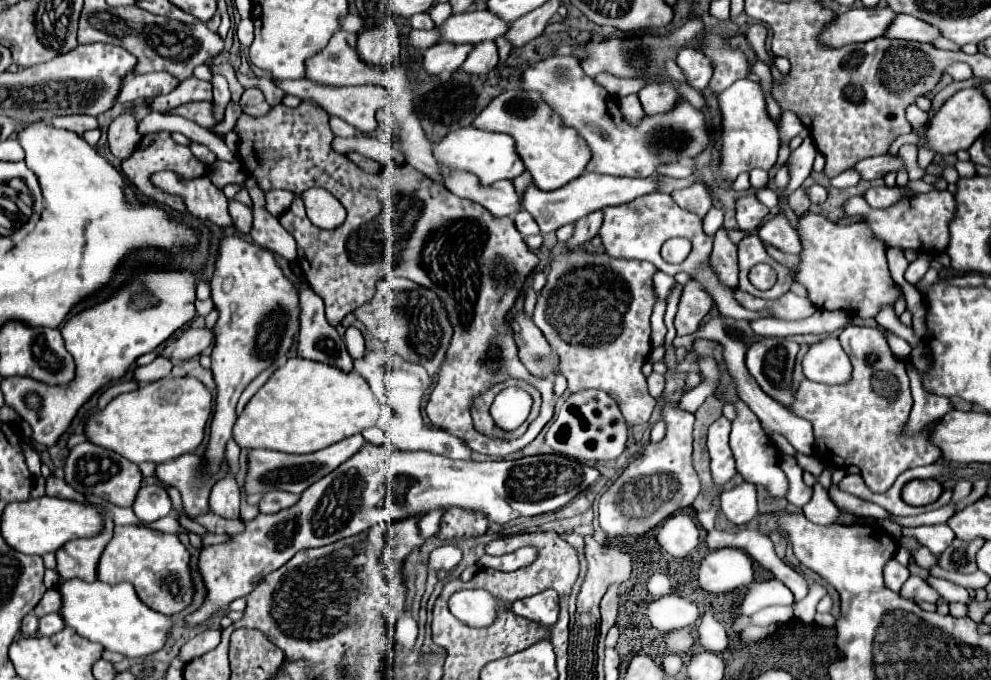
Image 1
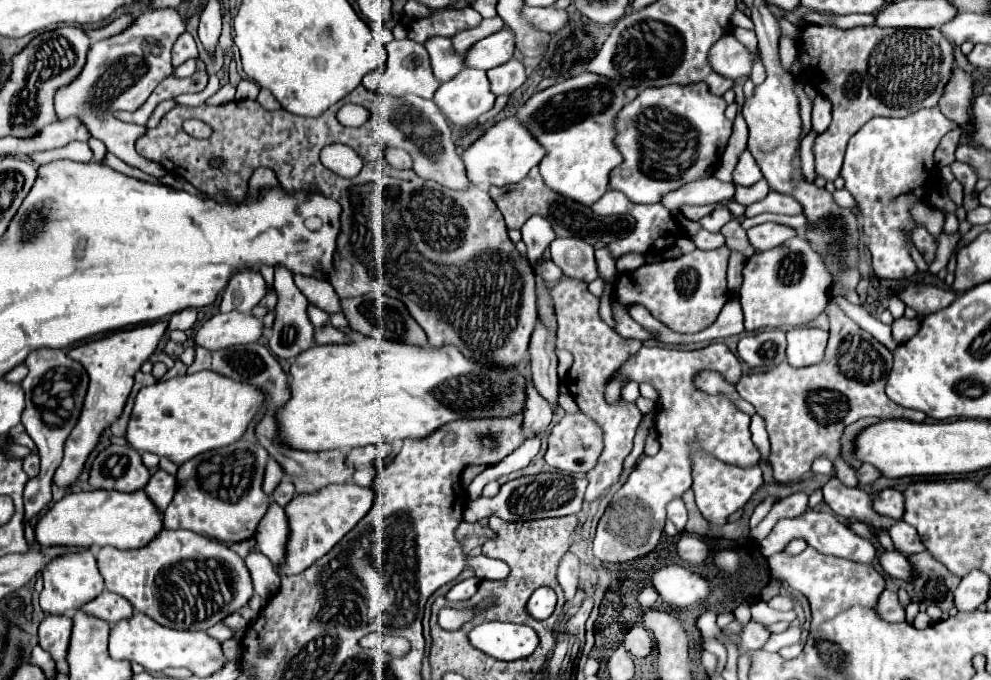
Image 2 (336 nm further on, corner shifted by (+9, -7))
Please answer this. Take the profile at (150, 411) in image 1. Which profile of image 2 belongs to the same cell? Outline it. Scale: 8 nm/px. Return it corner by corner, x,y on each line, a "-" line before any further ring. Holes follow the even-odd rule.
213,371
163,379
151,387
143,387
135,397
127,441
139,453
149,451
181,465
199,453
239,441
259,413
261,401
265,401
265,393
253,385
233,381

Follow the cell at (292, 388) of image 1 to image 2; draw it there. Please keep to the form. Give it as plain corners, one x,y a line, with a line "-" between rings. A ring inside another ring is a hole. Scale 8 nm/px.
361,337
345,345
317,345
301,353
291,365
291,401
279,411
279,439
287,447
303,451
355,449
369,443
391,443
395,439
425,439
441,425
457,419
509,417
523,413
525,371
489,369
479,361
469,361
455,345
433,349
429,345
405,345
401,341
377,341

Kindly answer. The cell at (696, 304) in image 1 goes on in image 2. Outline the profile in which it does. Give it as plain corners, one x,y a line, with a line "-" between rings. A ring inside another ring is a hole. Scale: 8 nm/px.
723,245
713,251
695,249
693,253
681,255
679,259
645,263
635,271
621,273
615,281
617,301
631,305
643,305
655,319
665,323
677,333
697,333
709,327
721,307
729,299
727,289
727,261
729,249

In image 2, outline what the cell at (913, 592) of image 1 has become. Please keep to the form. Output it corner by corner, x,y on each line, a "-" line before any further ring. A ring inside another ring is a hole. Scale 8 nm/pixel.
885,589
879,595
875,611
877,611
877,615
883,621
889,621
889,623
901,623
901,621
905,621
905,609
901,607
901,603
897,599
897,593
893,593
889,589

